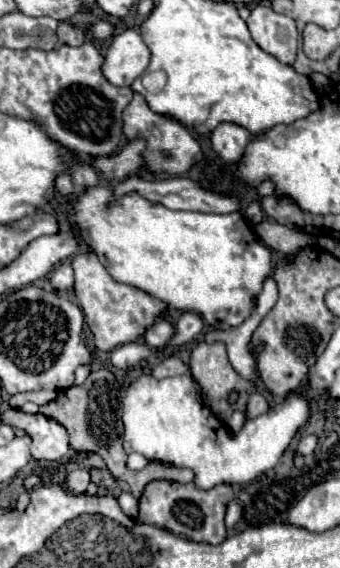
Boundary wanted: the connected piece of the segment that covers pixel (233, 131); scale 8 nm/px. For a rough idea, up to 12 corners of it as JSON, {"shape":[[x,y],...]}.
{"shape":[[223,122],[211,144],[223,162],[237,162],[251,138],[239,124]]}

